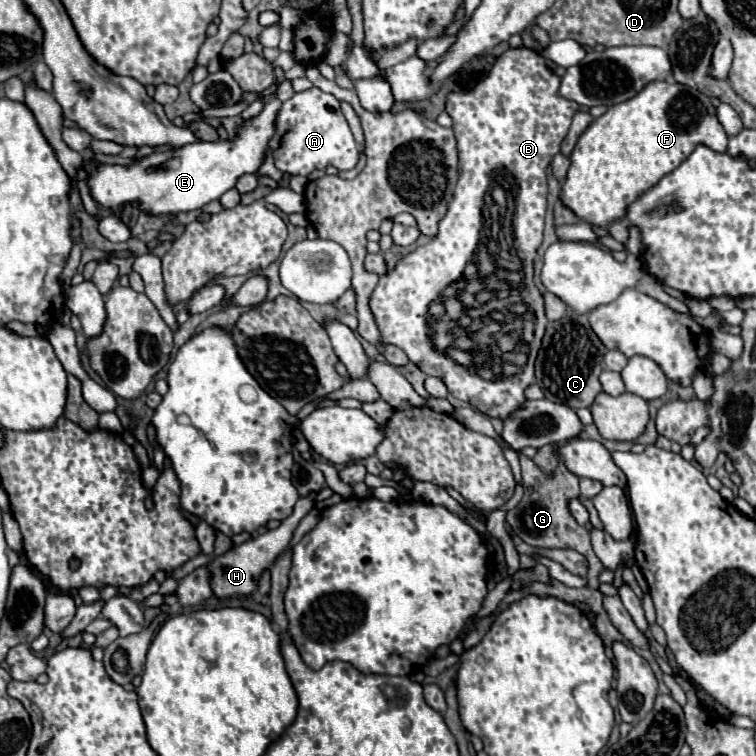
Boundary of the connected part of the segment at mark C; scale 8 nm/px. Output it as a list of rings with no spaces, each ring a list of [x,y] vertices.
[[[568,313],[562,319],[548,323],[546,327],[546,335],[542,339],[542,347],[536,359],[536,385],[552,403],[562,403],[572,409],[590,407],[596,395],[602,391],[598,375],[602,371],[602,359],[606,351],[608,349],[590,327],[588,315]]]

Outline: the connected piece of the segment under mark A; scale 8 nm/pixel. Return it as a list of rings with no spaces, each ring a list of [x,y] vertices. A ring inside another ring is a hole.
[[[318,87],[294,93],[288,101],[282,103],[268,147],[272,151],[274,165],[282,173],[290,175],[310,175],[314,169],[326,169],[328,165],[340,171],[348,171],[354,169],[360,159],[352,131],[340,111],[340,101],[334,95],[320,91]]]

